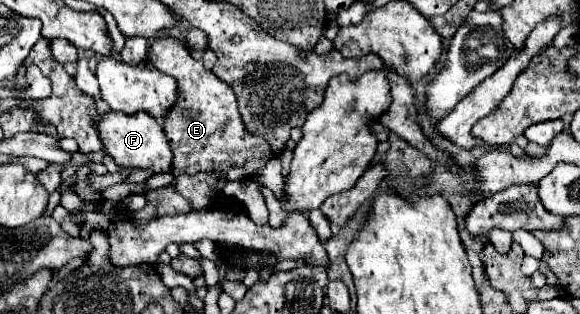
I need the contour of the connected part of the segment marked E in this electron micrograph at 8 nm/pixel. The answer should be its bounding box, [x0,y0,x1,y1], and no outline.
[149,38,273,180]

